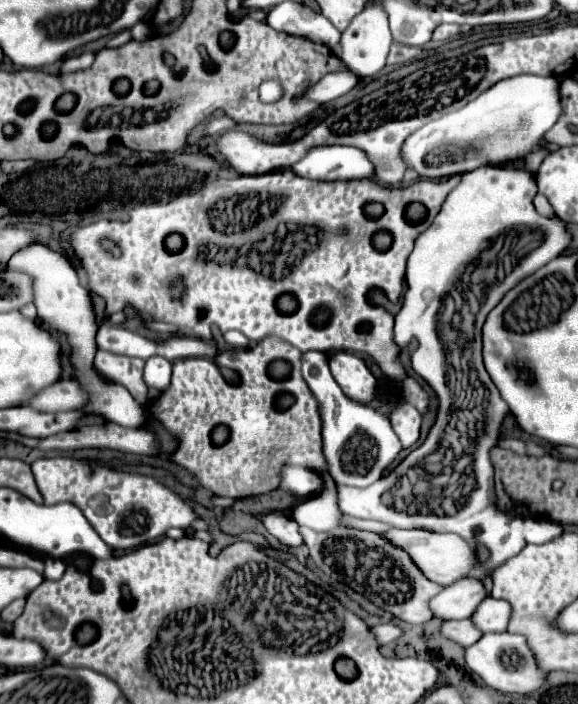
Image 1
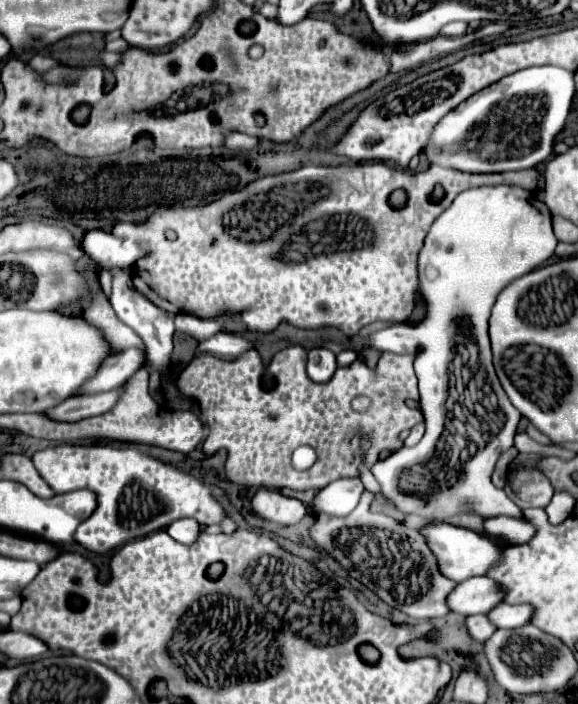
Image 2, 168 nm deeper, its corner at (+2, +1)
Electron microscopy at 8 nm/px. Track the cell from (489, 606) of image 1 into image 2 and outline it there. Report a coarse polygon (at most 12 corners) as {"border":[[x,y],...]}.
{"border":[[500,603],[488,613],[496,627],[528,625],[534,607]]}

